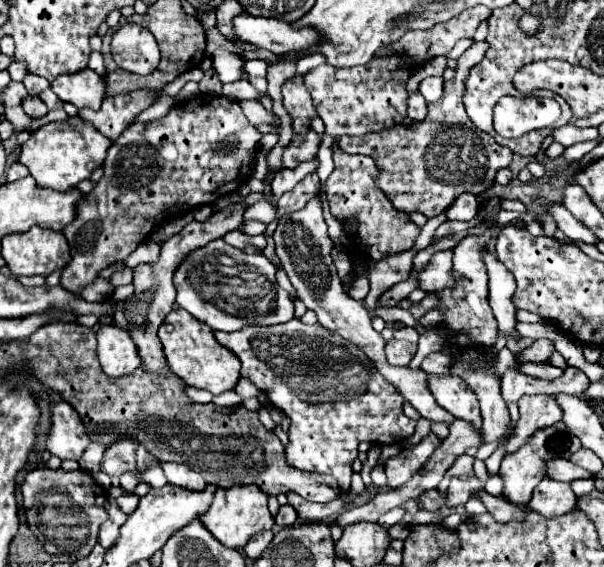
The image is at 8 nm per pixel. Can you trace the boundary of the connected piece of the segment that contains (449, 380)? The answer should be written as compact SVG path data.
M428 375L428 389L436 397L438 405L444 407L458 419L470 421L480 431L480 411L474 391L458 375Z

